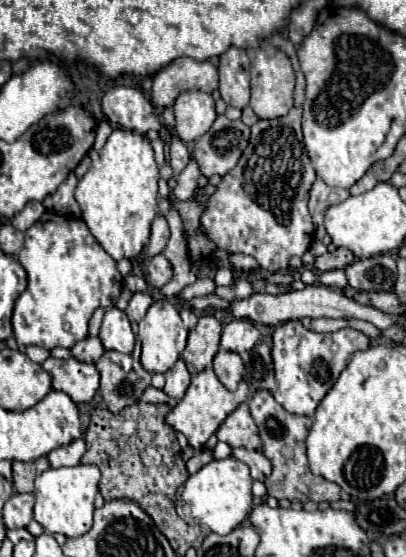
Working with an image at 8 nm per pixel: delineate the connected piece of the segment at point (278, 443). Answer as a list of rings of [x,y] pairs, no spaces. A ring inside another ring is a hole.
[[[258,390],[252,400],[250,400],[250,414],[258,426],[260,438],[264,442],[264,456],[272,462],[272,474],[264,480],[268,496],[274,496],[276,500],[300,500],[302,504],[306,500],[314,500],[314,502],[332,502],[332,500],[342,500],[348,498],[346,492],[342,492],[342,488],[338,488],[338,484],[322,480],[322,476],[314,476],[310,472],[308,458],[306,458],[306,436],[308,436],[308,426],[312,424],[312,420],[308,420],[306,416],[296,416],[286,412],[268,390]]]

